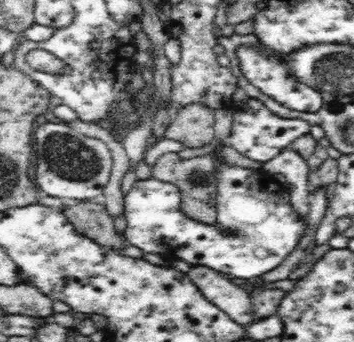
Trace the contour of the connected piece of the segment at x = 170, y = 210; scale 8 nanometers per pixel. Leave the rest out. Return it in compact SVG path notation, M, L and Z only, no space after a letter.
M217 159L216 165L216 180L217 180L217 195L216 195L216 222L215 223L201 223L195 219L187 217L180 207L181 194L179 188L175 187L175 184L169 182L162 182L153 177L147 180L137 180L132 189L124 195L124 218L126 219L126 228L123 231L127 245L135 245L142 249L144 253L159 253L168 259L182 259L192 266L207 266L219 273L227 274L232 277L239 277L246 280L256 280L268 271L274 270L275 267L279 266L282 261L285 261L287 255L289 255L299 243L302 235L305 234L306 220L300 219L295 211L295 208L291 205L290 195L286 185L279 183L272 174L269 174L262 168L252 169L243 168L239 166L233 166L227 164L224 159Z

